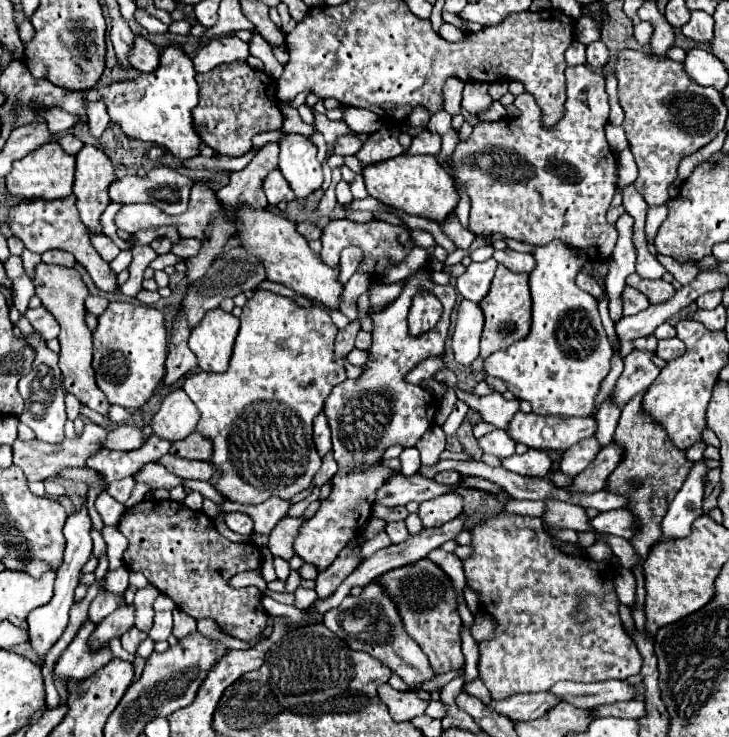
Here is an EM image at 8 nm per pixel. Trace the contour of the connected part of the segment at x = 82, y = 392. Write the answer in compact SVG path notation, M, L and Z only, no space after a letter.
M38 264L36 268L36 294L40 296L42 304L54 314L54 318L60 324L60 370L64 376L64 386L70 394L74 394L84 406L90 410L96 410L102 416L108 416L110 404L104 398L104 394L98 390L96 380L94 380L94 370L92 370L92 332L88 330L84 322L84 298L88 296L88 288L82 282L82 276L74 268L64 268L64 266L48 266L48 264Z

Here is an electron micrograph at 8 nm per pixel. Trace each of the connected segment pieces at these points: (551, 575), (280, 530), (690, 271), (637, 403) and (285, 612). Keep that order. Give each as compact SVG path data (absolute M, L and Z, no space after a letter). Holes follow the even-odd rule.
M498 512L496 516L490 516L478 524L474 524L470 528L470 534L472 534L472 542L470 542L470 548L472 548L472 554L462 560L464 564L464 574L468 578L468 588L474 590L478 596L480 596L480 602L484 606L484 610L494 618L496 622L496 630L494 630L494 636L490 640L484 640L484 642L478 642L478 648L480 648L480 660L478 660L478 672L480 672L480 680L486 684L486 688L490 690L492 698L494 700L504 700L504 698L510 698L514 694L520 694L520 692L542 692L542 690L550 690L556 682L560 680L572 680L572 682L602 682L602 680L614 680L614 678L620 678L620 680L626 680L634 674L640 674L640 668L642 668L642 656L636 648L636 644L632 642L632 638L626 634L622 622L620 622L620 616L618 616L618 596L614 592L614 575L616 569L611 567L611 578L606 576L602 571L602 564L578 554L566 554L564 550L560 550L558 546L554 546L552 542L552 536L546 534L544 530L544 524L542 524L542 518L532 518L532 516L520 516L520 514L506 514L506 512Z
M282 518L274 526L268 538L268 550L272 552L272 556L280 556L284 560L290 560L294 556L292 538L296 538L296 530L300 530L302 522L302 518Z
M656 254L658 261L673 275L681 285L686 286L698 275L699 269L695 266L679 263L669 256Z
M644 392L636 394L622 408L614 440L624 446L624 458L608 478L608 490L616 490L616 494L628 494L628 498L632 498L632 508L630 510L642 522L640 530L636 530L634 538L630 540L634 544L634 548L638 550L638 554L642 556L640 564L632 570L634 576L636 576L636 584L638 584L638 588L636 588L636 606L642 606L644 596L646 596L644 576L642 576L642 562L646 560L652 544L660 538L660 520L664 518L664 514L668 510L668 504L672 502L672 498L676 496L676 492L680 490L682 482L688 478L688 472L692 468L692 462L686 458L686 450L676 448L672 444L670 436L666 434L666 430L654 418L650 418L644 412L642 398L644 398ZM632 482L640 482L640 486L634 488Z
M269 596L262 597L262 605L267 614L270 616L286 616L292 618L293 620L298 620L298 622L302 622L303 626L309 625L308 623L304 622L304 612L295 606L276 602Z

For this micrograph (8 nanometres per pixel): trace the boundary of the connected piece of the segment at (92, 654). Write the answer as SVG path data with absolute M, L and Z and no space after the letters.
M88 618L76 632L74 640L60 654L56 668L54 668L56 676L60 676L62 680L84 680L92 676L98 668L110 662L112 652L108 644L100 648L90 646L90 638L94 630L96 630L96 622Z

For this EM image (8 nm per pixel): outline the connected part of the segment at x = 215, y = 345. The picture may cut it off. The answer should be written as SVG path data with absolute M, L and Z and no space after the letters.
M222 308L208 310L200 324L194 326L188 346L196 354L198 366L202 370L224 372L228 368L228 358L232 356L238 326L240 320Z

